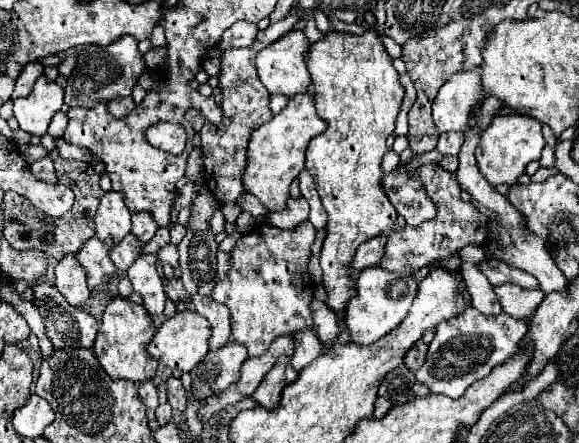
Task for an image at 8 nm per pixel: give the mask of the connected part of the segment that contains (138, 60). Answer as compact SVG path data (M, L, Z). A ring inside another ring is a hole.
M123 35L111 45L85 45L77 55L77 67L73 75L67 79L65 87L65 103L69 107L95 107L99 103L109 103L117 97L131 95L133 85L137 85L137 77L143 73L145 61L137 49L137 39L131 35Z

